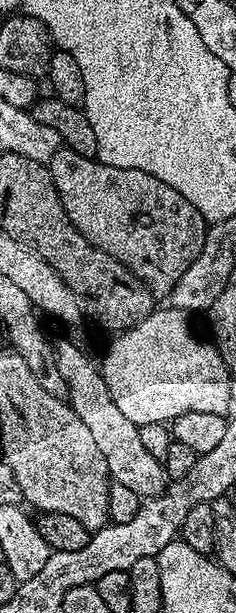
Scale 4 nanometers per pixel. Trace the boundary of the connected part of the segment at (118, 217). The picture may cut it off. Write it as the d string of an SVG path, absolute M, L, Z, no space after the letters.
M67 148L54 152L46 165L74 228L90 244L130 268L153 295L171 295L182 272L202 252L209 228L202 212L182 192L174 192L170 184L138 168L114 168L96 158L78 156L78 152Z

